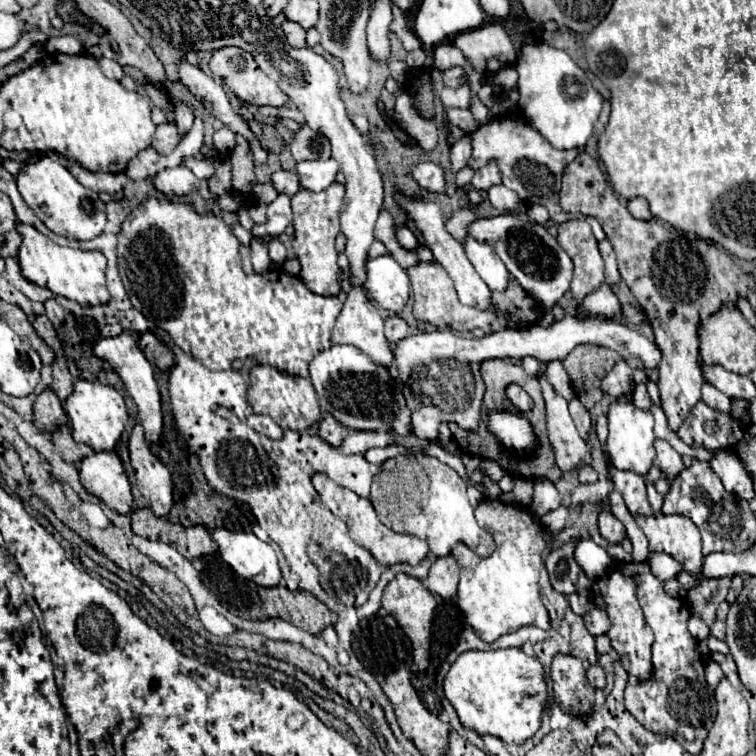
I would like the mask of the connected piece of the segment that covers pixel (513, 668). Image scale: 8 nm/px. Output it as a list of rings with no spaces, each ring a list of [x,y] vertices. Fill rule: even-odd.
[[[501,648],[501,650],[469,650],[463,652],[453,666],[449,668],[443,692],[447,700],[453,704],[461,724],[469,730],[475,730],[477,734],[485,736],[491,734],[495,738],[501,738],[505,744],[523,744],[529,740],[541,726],[541,716],[547,706],[547,684],[545,684],[545,672],[537,658],[527,656],[521,648]]]

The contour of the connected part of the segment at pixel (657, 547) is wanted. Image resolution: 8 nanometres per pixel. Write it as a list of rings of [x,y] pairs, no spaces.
[[[633,516],[649,538],[651,552],[663,552],[683,564],[683,568],[699,576],[703,562],[701,536],[697,526],[685,516]]]

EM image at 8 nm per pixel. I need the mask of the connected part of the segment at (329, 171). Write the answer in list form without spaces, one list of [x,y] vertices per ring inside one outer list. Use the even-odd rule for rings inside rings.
[[[333,158],[297,162],[297,174],[299,174],[301,186],[307,190],[313,190],[313,192],[321,192],[329,184],[333,184],[337,170],[339,170],[339,164]]]

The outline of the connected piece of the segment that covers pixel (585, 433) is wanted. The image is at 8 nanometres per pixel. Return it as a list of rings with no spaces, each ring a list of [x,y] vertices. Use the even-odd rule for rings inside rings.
[[[575,398],[569,402],[569,412],[571,412],[571,418],[581,434],[583,440],[589,438],[589,428],[591,428],[591,418],[589,418],[589,412],[585,410],[585,406]]]

